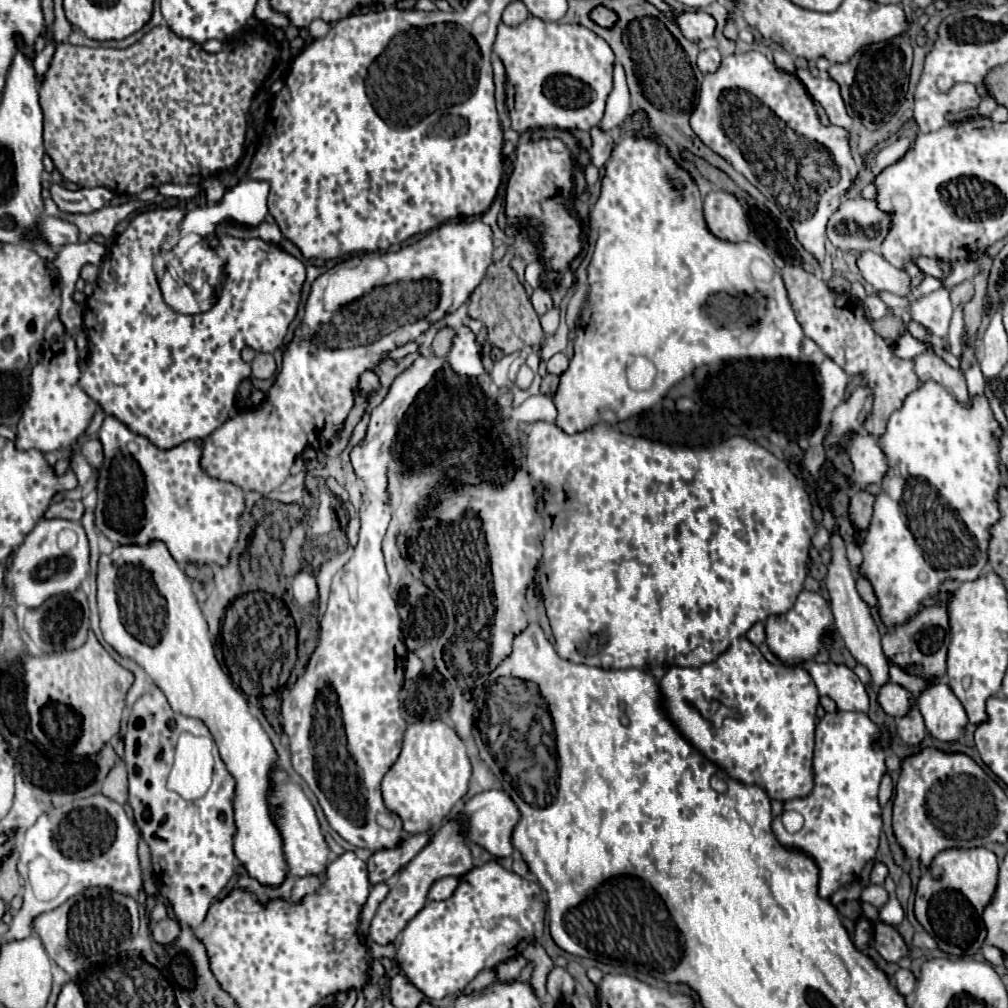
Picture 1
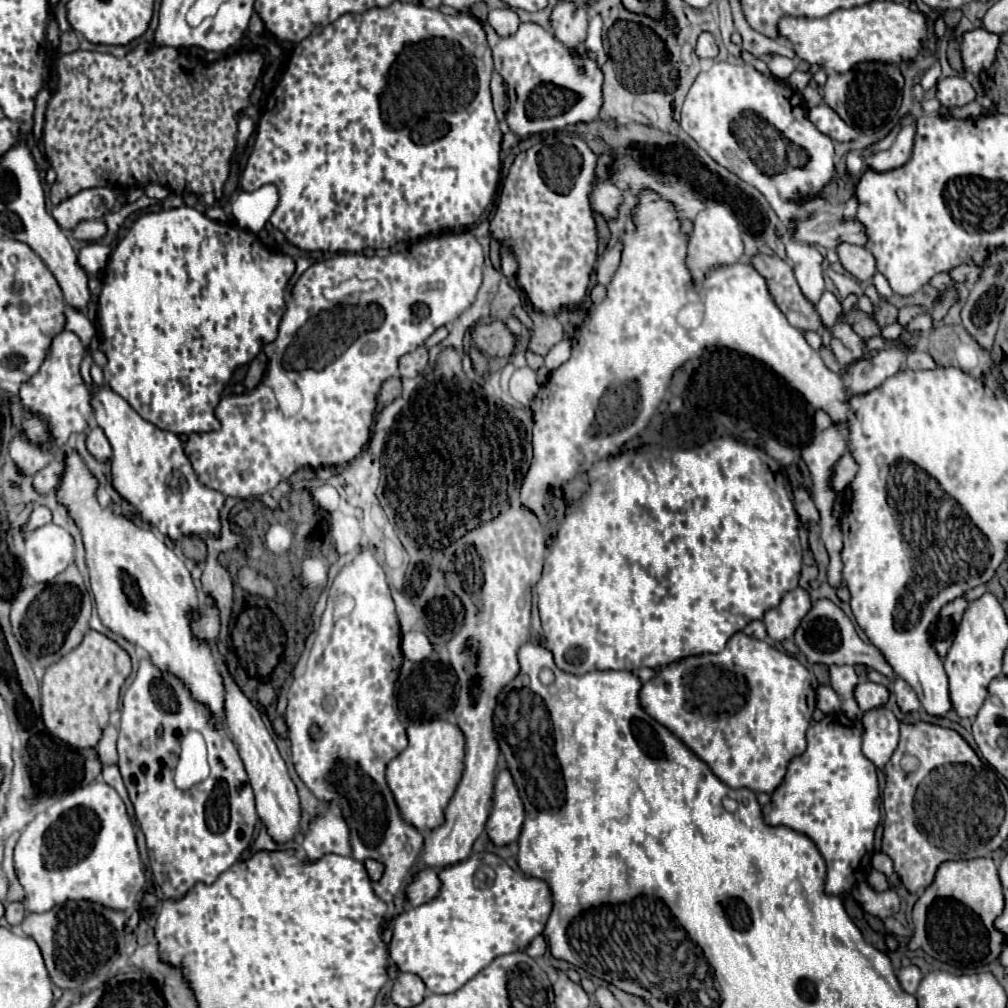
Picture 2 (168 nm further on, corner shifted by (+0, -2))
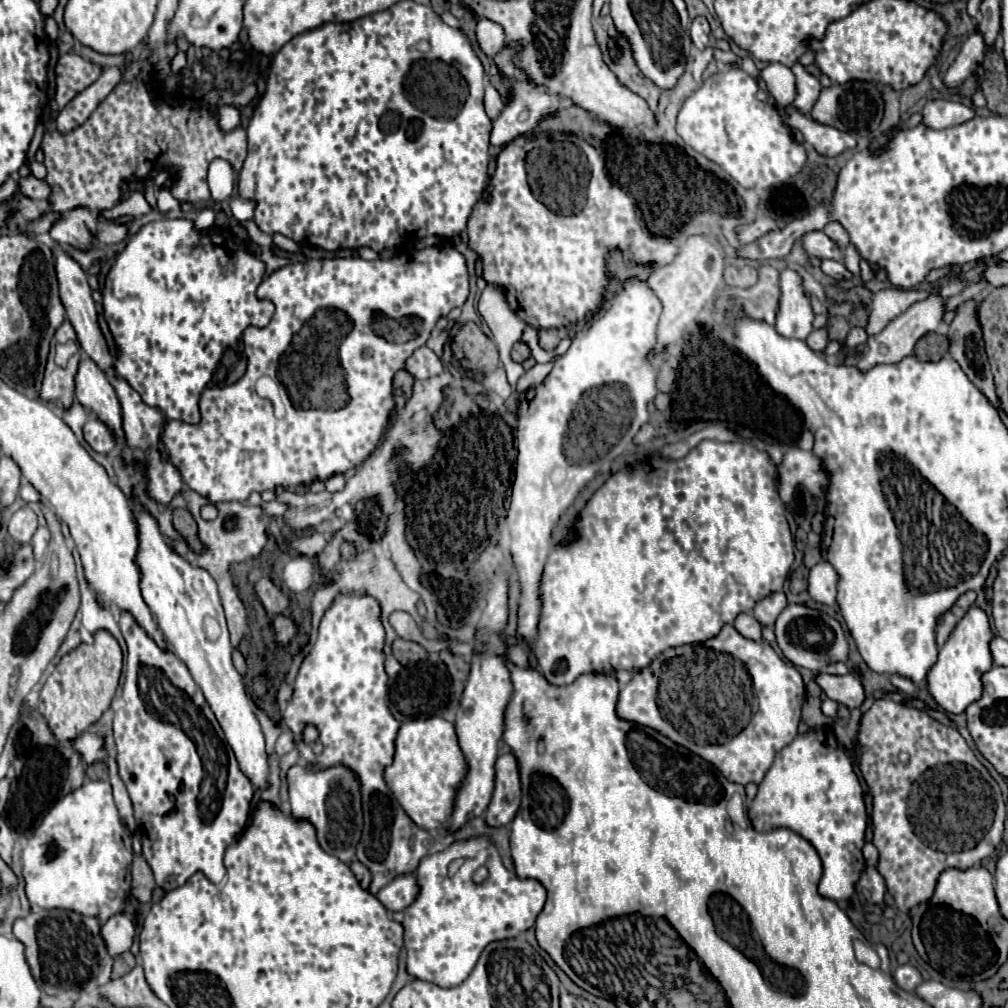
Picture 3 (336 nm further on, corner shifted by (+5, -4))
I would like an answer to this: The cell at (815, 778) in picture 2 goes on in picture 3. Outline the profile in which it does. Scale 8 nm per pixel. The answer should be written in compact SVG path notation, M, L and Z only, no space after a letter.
M810 729L776 755L748 807L748 817L756 831L786 827L810 841L824 867L820 895L838 903L850 899L864 869L862 847L868 815L860 781L832 729Z

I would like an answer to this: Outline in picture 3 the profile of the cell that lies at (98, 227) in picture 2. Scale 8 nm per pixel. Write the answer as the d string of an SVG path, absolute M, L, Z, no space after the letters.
M108 223L108 225L102 225L96 239L104 245L116 245L116 243L124 241L124 237L128 235L128 229L130 229L130 225L126 225L126 223Z

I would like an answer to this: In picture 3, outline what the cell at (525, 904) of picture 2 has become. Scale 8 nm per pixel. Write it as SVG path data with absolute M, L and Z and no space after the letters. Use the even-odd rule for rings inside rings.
M476 835L476 837L464 839L464 841L454 841L448 849L424 857L416 869L416 881L418 881L418 889L420 889L418 897L414 899L414 903L410 907L406 907L398 913L392 913L392 919L404 925L404 947L408 953L408 963L406 963L408 973L412 973L418 979L440 985L440 987L460 985L470 975L482 949L490 941L516 937L522 931L530 929L546 901L544 887L534 879L520 879L516 873L508 871L502 865L496 845L484 835ZM456 857L464 857L466 861L456 871L454 877L448 877L448 873L446 873L448 863ZM482 865L488 869L488 877L482 883L476 883L472 879L472 875Z

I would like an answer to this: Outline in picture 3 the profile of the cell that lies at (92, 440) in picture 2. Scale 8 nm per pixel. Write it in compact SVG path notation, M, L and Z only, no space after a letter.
M94 415L84 425L84 439L96 453L110 453L116 445L116 435Z

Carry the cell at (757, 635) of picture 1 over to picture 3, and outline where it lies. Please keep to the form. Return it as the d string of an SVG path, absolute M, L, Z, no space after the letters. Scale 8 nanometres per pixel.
M748 613L748 615L738 615L734 627L738 629L738 633L742 633L744 637L748 637L748 639L752 639L752 641L760 641L760 639L762 639L762 633L760 633L762 625L754 619L752 613Z

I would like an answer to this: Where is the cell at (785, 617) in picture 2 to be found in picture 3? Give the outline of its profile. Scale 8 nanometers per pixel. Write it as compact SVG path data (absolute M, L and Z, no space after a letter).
M778 591L774 595L768 595L764 599L760 599L754 607L754 617L762 623L762 625L774 625L776 617L780 615L780 611L786 607L786 595L784 591Z

